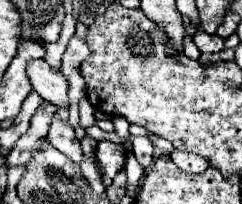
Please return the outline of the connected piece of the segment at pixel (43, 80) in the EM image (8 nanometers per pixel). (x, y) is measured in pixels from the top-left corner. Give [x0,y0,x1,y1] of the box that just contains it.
[27,60,69,110]

